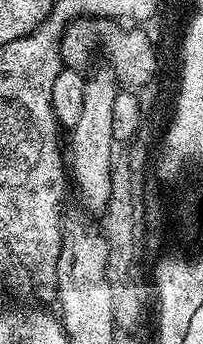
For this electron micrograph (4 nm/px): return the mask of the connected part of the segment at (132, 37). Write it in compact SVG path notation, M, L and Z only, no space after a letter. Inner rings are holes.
M76 19L68 25L67 30L61 35L61 59L65 62L66 68L82 70L84 68L83 61L87 61L94 51L95 45L91 41L95 41L99 37L101 44L107 48L106 64L114 71L115 76L123 87L147 87L156 80L157 59L155 58L155 46L152 38L147 38L142 33L142 28L127 27L131 29L122 29L122 24L112 23L110 20L103 19L92 29L87 29L88 22L83 19Z

